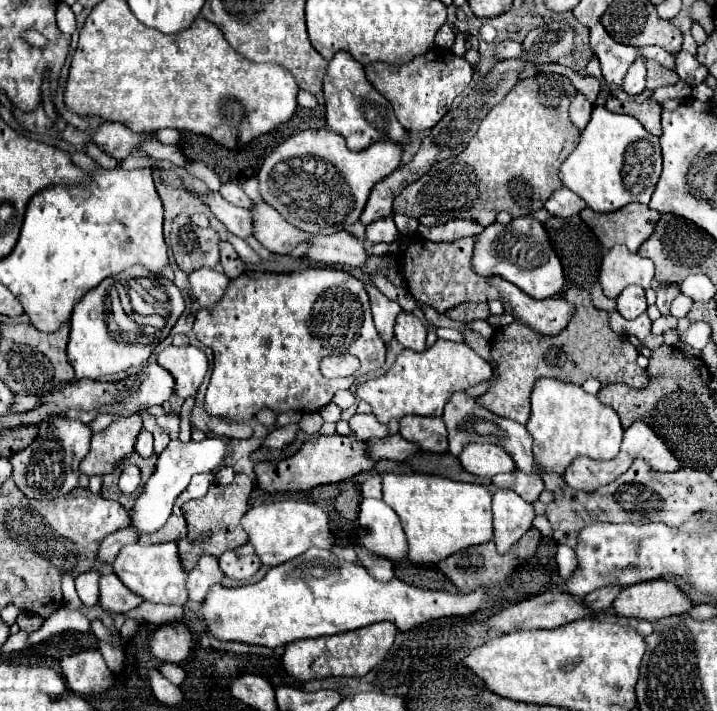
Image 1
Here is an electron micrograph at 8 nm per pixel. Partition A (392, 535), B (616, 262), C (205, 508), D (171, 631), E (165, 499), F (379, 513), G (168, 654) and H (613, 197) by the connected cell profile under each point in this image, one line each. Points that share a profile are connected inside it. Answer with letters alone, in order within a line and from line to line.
A F
B
C
D G
E
H

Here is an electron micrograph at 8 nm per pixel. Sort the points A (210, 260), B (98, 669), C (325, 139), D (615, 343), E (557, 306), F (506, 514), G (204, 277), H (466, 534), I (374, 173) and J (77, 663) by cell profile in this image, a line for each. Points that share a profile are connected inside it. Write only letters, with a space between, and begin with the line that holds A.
A
B J
C I
D
E
F
G
H

